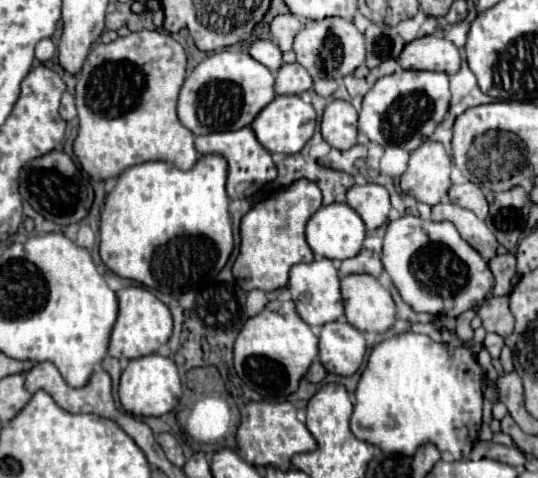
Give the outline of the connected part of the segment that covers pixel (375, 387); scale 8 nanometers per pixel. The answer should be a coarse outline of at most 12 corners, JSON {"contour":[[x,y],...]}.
{"contour":[[403,332],[373,348],[351,432],[467,458],[483,370]]}

